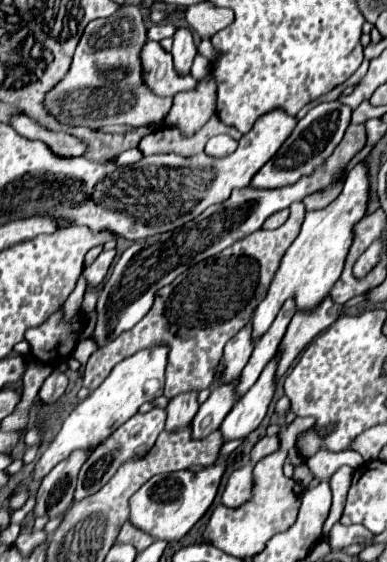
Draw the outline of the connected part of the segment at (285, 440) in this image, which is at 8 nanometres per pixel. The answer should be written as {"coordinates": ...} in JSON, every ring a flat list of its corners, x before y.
{"coordinates":[[309,417,309,419,295,419,293,423,289,423,287,427,283,427,281,431,279,431,279,449,283,449,283,451,289,451,289,449,293,449,295,447,295,437,301,433,301,431,305,431,305,429,309,429,313,425,313,419]]}

